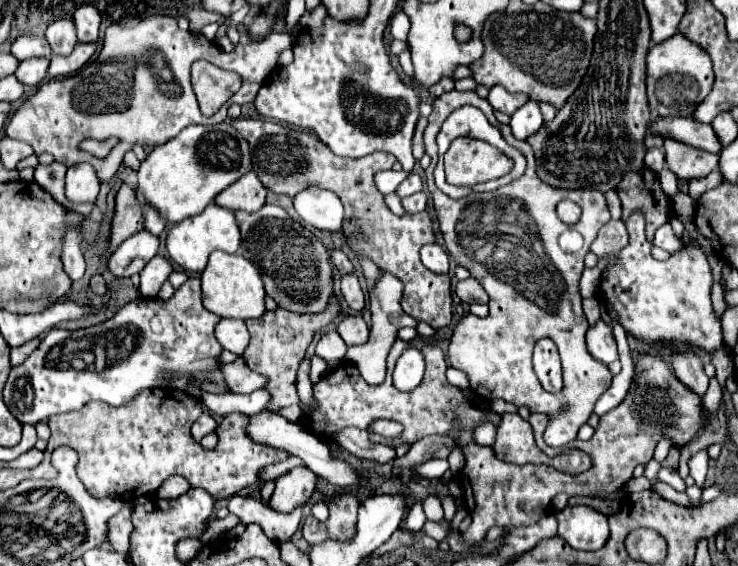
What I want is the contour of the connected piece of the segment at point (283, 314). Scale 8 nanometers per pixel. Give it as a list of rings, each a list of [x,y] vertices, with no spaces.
[[[330,295],[330,303],[326,311],[318,315],[294,315],[294,311],[274,309],[274,311],[266,311],[262,319],[246,319],[246,327],[250,331],[250,345],[246,347],[242,359],[252,371],[262,373],[270,379],[266,389],[272,393],[272,405],[270,405],[272,409],[298,403],[298,391],[296,391],[298,365],[306,355],[312,337],[330,323],[334,323],[338,315],[340,315],[340,301],[336,295]]]

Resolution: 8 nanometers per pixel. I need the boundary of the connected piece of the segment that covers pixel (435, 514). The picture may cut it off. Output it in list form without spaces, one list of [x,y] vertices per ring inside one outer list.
[[[428,495],[424,501],[422,501],[422,509],[426,513],[426,517],[430,521],[440,521],[444,515],[442,515],[442,503],[436,495]]]

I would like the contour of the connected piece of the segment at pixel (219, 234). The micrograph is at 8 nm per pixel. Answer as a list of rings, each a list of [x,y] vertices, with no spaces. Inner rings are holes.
[[[216,203],[208,205],[202,213],[176,223],[166,235],[166,251],[168,251],[170,259],[178,267],[182,267],[186,273],[202,273],[208,263],[208,255],[214,249],[220,249],[226,253],[236,253],[238,245],[240,245],[240,231],[238,231],[234,213]]]

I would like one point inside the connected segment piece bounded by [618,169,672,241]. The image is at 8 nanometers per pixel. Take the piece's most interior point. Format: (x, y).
(641, 192)

